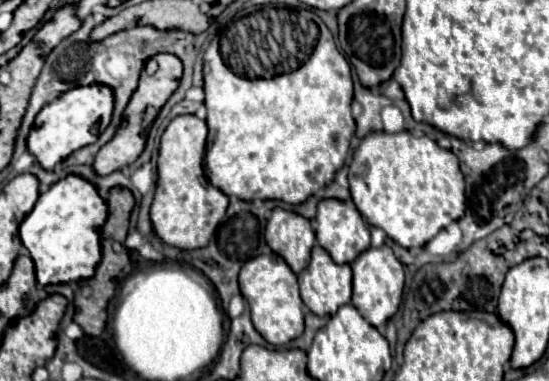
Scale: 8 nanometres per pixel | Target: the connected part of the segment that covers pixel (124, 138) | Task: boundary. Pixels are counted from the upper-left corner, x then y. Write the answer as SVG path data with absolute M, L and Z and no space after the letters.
M157 54L155 60L159 62L159 68L153 76L149 76L147 72L141 72L141 78L139 78L139 86L137 90L133 92L127 108L125 108L125 116L123 116L123 122L121 126L117 128L115 136L97 152L95 156L95 162L93 162L93 170L99 174L99 176L107 176L111 172L117 172L129 164L133 164L139 154L143 152L143 146L145 146L145 138L147 138L147 132L149 132L149 126L151 122L155 120L157 112L163 108L163 104L167 102L167 98L175 92L175 88L179 86L179 80L181 80L181 72L183 72L183 66L179 62L177 56L173 54Z

